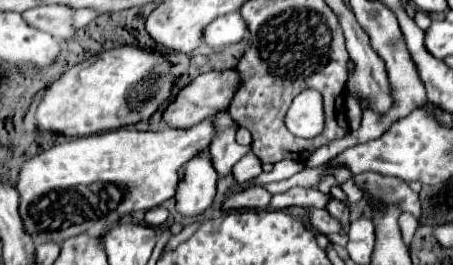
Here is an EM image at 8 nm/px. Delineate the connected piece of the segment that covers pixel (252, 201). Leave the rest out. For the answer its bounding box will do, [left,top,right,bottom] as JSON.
[222,186,272,210]

